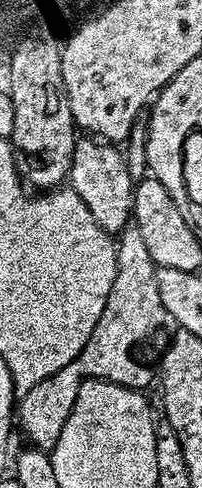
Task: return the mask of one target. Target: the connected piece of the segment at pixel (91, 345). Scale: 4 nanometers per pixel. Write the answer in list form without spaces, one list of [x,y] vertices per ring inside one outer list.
[[[135,223],[128,226],[115,238],[116,242],[116,274],[114,287],[110,287],[110,295],[106,295],[106,307],[102,307],[102,319],[90,331],[90,339],[86,339],[86,347],[78,351],[78,355],[62,371],[54,371],[54,375],[46,375],[42,383],[30,387],[18,401],[18,425],[24,428],[35,448],[51,451],[58,443],[58,435],[62,435],[62,427],[66,427],[66,419],[70,419],[70,411],[74,411],[74,399],[78,399],[78,391],[84,381],[109,381],[127,389],[147,390],[147,385],[154,381],[154,369],[136,361],[132,352],[139,341],[144,341],[163,321],[166,314],[162,307],[162,298],[158,296],[158,266],[150,259],[150,251],[142,240],[142,231],[138,231]]]

